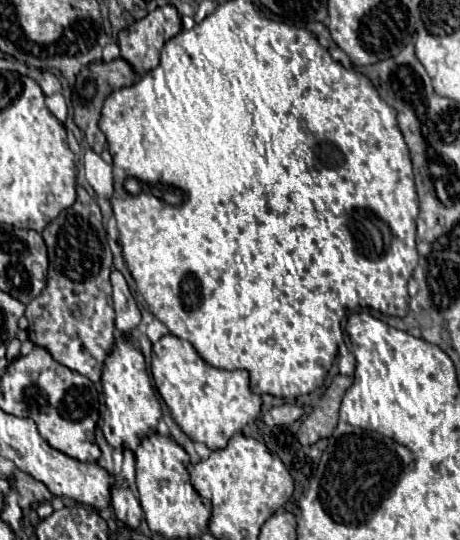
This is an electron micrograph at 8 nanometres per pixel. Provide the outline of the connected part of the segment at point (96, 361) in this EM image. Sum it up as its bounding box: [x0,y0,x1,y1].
[25,187,115,381]

